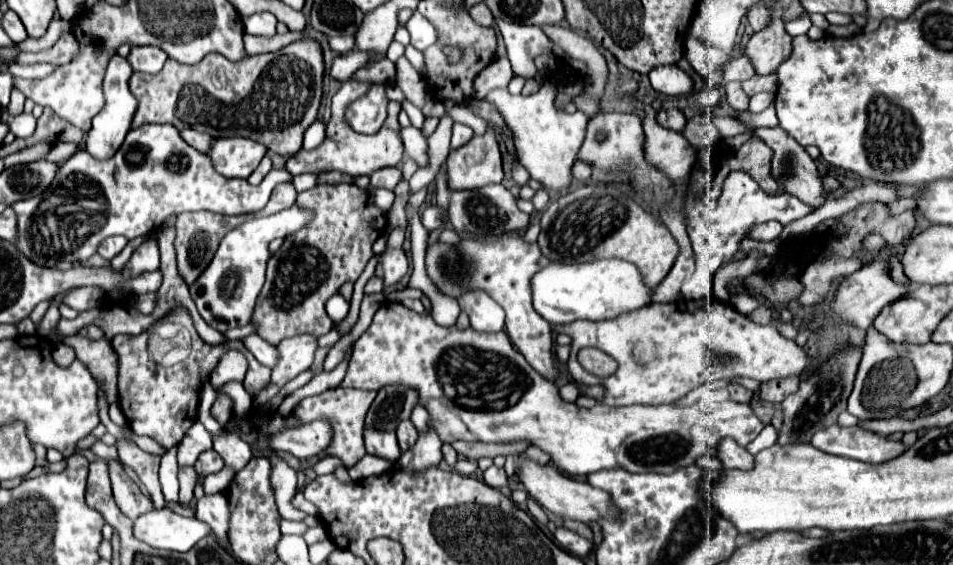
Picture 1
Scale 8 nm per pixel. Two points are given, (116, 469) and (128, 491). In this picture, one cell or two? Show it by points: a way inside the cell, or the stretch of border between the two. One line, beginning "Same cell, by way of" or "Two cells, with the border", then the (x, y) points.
Same cell, by way of (121, 487)

